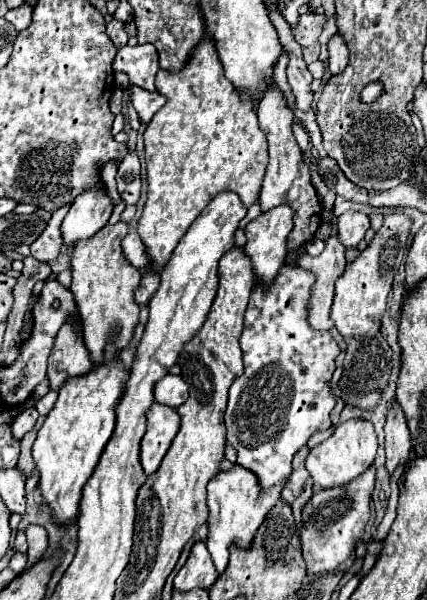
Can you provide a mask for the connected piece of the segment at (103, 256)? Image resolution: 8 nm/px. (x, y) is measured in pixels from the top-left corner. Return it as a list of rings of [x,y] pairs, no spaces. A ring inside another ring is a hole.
[[[119,221],[115,225],[105,225],[93,239],[85,239],[81,243],[73,245],[71,253],[71,293],[75,297],[79,315],[81,315],[81,327],[83,327],[83,339],[89,347],[93,363],[101,363],[103,349],[109,339],[113,323],[121,325],[121,333],[117,335],[117,347],[127,347],[133,329],[137,325],[137,303],[133,299],[133,291],[141,279],[141,271],[137,271],[123,255],[121,251],[121,239],[127,235],[127,223]]]

